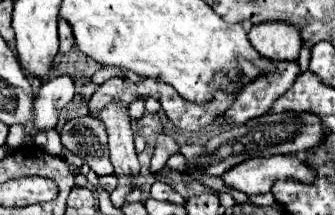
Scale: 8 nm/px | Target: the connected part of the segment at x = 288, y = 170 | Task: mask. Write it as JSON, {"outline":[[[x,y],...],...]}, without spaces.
{"outline":[[[264,156],[248,158],[236,168],[230,168],[222,180],[228,188],[240,190],[248,196],[270,192],[270,186],[278,178],[294,178],[302,182],[312,182],[314,172],[302,164],[296,156]]]}

